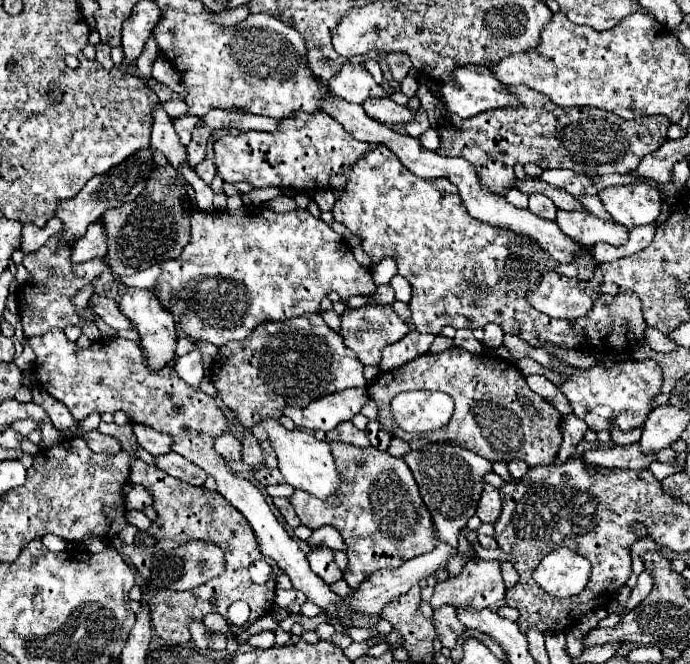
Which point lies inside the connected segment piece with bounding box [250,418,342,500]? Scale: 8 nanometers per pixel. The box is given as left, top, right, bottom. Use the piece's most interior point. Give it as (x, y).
(306, 463)

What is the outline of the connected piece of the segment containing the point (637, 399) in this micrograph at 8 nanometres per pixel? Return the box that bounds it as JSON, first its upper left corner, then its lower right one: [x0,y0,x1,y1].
[554,360,662,432]

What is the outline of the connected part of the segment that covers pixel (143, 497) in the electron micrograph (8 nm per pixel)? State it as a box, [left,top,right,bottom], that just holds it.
[124,482,152,510]

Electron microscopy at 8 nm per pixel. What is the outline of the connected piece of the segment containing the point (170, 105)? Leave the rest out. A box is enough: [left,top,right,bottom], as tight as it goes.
[162,100,186,116]

